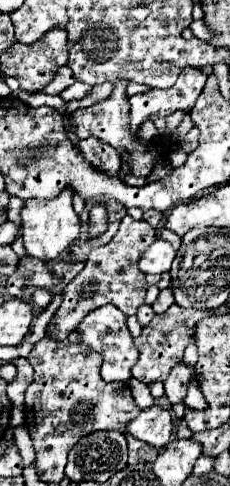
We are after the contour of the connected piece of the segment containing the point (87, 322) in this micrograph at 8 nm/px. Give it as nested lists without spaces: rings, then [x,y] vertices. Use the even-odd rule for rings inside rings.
[[[106,304],[106,306],[90,312],[84,318],[84,322],[78,326],[78,330],[80,330],[80,342],[104,356],[102,378],[106,382],[128,382],[132,376],[130,370],[138,360],[138,350],[134,346],[134,340],[132,340],[128,328],[126,328],[126,316],[114,304]]]

